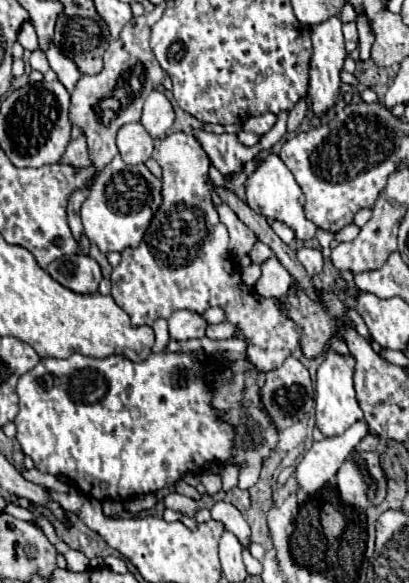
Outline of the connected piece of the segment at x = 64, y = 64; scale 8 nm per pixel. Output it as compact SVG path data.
M50 44L46 56L48 56L50 68L58 74L58 80L64 84L64 88L66 88L68 92L72 92L72 88L74 88L76 82L78 82L78 78L82 76L82 74L78 72L76 64L74 64L70 58L62 56L62 52L60 52L54 44Z

